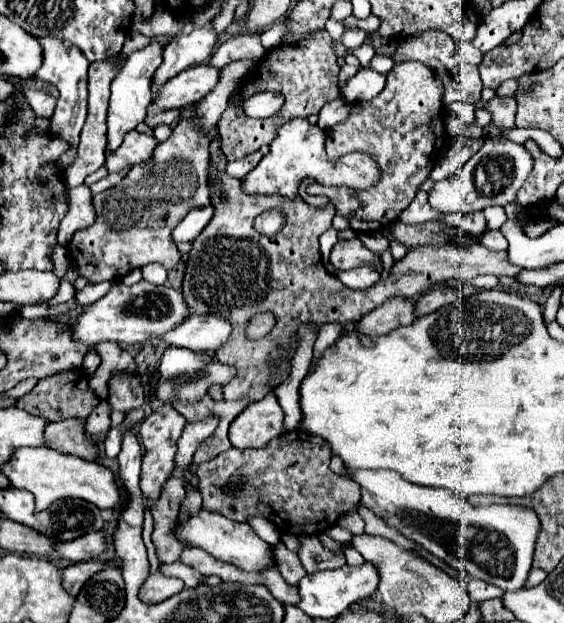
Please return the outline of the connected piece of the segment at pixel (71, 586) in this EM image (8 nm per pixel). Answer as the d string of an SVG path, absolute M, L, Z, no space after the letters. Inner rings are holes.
M79 562L79 564L71 564L63 570L63 588L69 592L69 594L79 594L81 586L87 582L89 576L93 576L95 572L103 570L105 566L113 566L111 562L109 564L103 564L103 562Z

